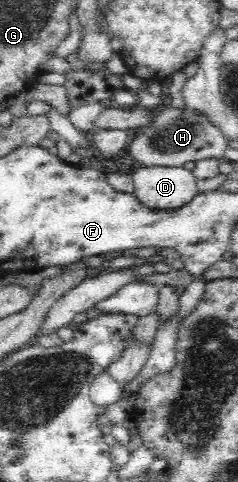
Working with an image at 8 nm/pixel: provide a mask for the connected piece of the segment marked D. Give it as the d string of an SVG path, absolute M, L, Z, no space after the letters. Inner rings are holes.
M143 167L129 175L134 184L133 196L146 209L154 212L175 212L185 208L199 194L192 172L180 167Z

